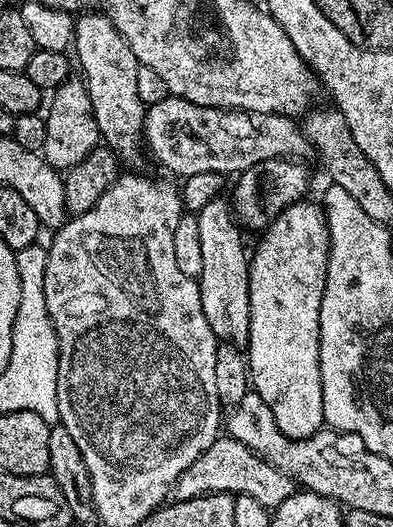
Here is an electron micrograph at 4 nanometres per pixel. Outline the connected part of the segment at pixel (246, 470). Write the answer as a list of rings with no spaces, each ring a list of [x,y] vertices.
[[[220,436],[212,446],[209,446],[193,465],[185,470],[172,488],[172,499],[188,500],[189,498],[204,496],[209,493],[229,492],[232,496],[248,496],[257,498],[261,506],[273,510],[285,498],[289,498],[297,491],[296,481],[286,476],[277,466],[265,462],[257,453],[251,452],[249,446],[241,442]]]

